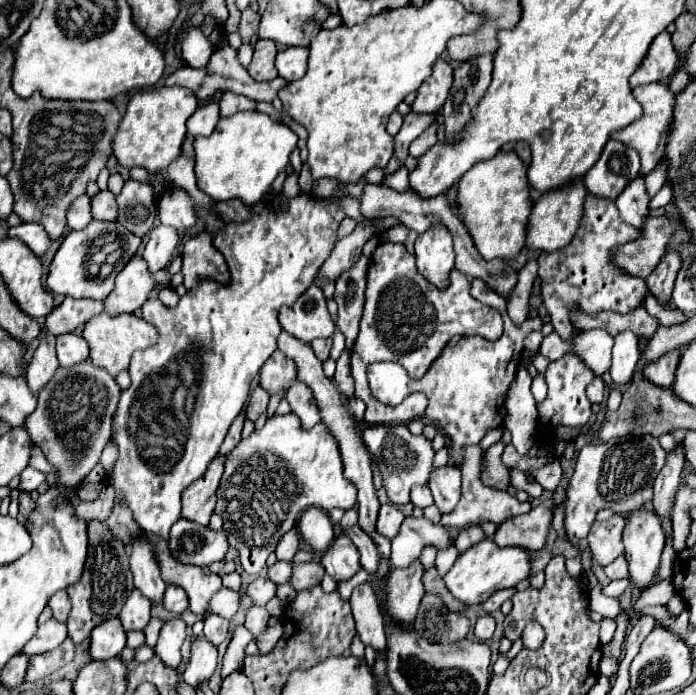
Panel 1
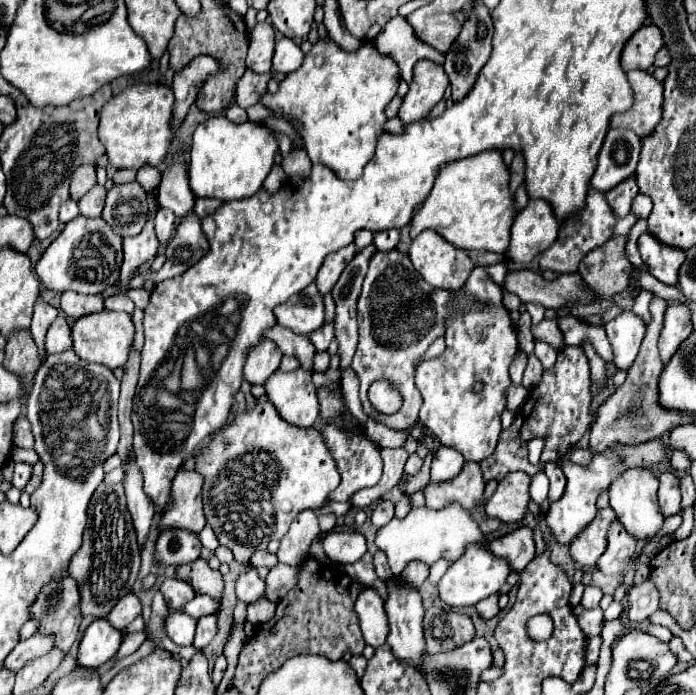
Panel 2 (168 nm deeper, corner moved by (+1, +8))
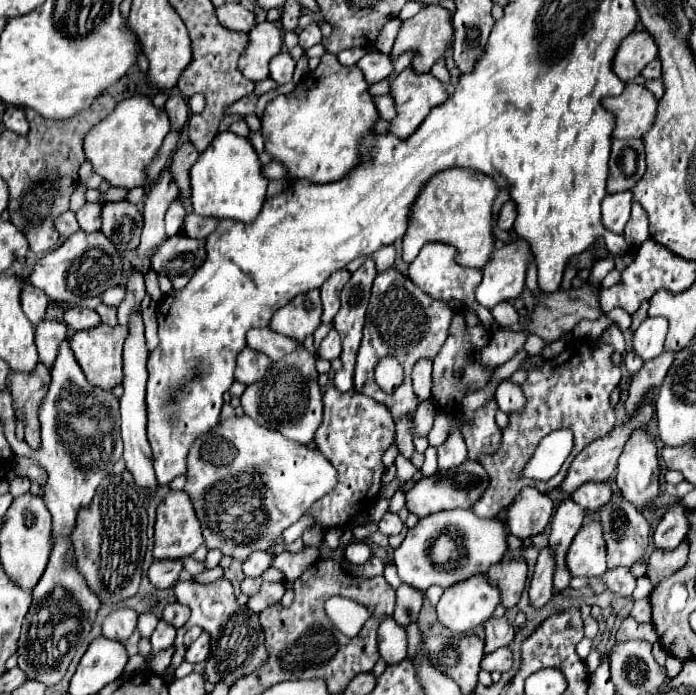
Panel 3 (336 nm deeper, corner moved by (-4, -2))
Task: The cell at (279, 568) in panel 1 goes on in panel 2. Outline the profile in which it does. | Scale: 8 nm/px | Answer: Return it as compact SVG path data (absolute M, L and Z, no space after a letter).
M264 550L264 552L256 552L256 556L252 556L252 566L256 566L256 568L260 568L260 566L274 568L276 564L278 564L276 554L270 554L268 550Z

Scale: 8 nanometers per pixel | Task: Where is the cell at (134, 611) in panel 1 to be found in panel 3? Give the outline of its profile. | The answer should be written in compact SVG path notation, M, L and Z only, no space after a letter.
M117 608L103 620L103 636L125 642L137 628L137 612L131 608Z

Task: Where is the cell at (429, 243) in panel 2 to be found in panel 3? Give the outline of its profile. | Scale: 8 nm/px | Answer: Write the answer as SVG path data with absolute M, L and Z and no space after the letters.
M433 242L427 244L425 248L421 248L419 256L411 262L407 276L413 280L413 284L417 284L425 294L429 294L431 298L437 300L459 300L461 304L466 304L478 316L485 329L489 332L494 332L498 324L493 318L491 312L481 306L478 302L473 302L473 286L477 286L477 282L481 280L481 272L475 268L463 268L455 262L455 250L449 244L441 244L441 242Z

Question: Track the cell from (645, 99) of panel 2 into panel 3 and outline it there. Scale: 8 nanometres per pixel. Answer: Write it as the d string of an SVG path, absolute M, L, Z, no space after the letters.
M625 84L619 96L603 98L601 104L615 116L615 138L641 138L653 124L659 102L645 86Z

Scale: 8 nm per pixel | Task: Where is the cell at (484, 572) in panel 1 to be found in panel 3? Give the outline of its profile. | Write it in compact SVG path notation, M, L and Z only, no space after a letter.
M469 578L461 586L451 586L443 592L437 604L437 620L441 626L465 634L483 624L497 608L497 590L481 578Z

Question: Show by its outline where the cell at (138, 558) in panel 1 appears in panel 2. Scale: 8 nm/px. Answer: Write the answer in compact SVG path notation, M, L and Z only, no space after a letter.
M132 456L128 460L124 488L126 488L126 502L128 502L132 524L134 524L134 530L136 530L138 546L144 548L144 544L148 540L150 526L154 522L154 508L152 508L152 502L148 500L148 496L144 496L140 472L136 472L136 464L134 464Z

